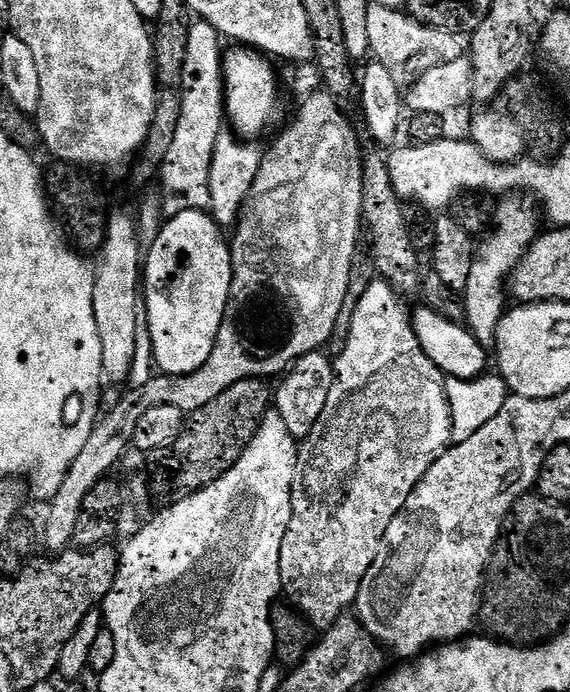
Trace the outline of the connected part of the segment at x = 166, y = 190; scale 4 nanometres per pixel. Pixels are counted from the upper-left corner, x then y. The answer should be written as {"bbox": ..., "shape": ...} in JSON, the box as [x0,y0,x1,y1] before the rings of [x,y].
{"bbox":[158,24,225,216],"shape":[[[212,24],[191,25],[186,60],[182,67],[181,113],[175,127],[174,142],[159,169],[158,191],[164,200],[164,216],[177,216],[186,210],[204,210],[210,205],[210,166],[214,142],[225,125],[224,53],[220,31]]]}

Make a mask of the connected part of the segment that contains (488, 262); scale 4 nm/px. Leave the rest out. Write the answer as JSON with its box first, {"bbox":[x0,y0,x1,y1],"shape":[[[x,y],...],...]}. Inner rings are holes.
{"bbox":[462,198,540,346],"shape":[[[504,198],[494,208],[494,223],[483,237],[476,253],[474,270],[470,270],[470,282],[466,282],[462,299],[464,299],[464,316],[468,331],[485,346],[491,345],[496,338],[500,320],[506,311],[506,285],[512,271],[520,264],[520,259],[528,253],[530,245],[536,241],[540,220],[532,209],[533,201],[528,198]],[[512,199],[512,200],[510,200]],[[522,199],[522,200],[516,200]]]}

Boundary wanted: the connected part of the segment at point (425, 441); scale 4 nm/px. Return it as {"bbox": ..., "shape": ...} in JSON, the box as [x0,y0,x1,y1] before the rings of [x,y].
{"bbox":[280,278,453,629],"shape":[[[376,278],[374,282],[360,296],[356,309],[352,312],[352,321],[348,324],[348,341],[344,349],[334,360],[334,375],[330,398],[326,398],[326,406],[322,410],[322,418],[314,422],[314,430],[304,437],[298,450],[296,459],[296,477],[292,483],[292,513],[286,530],[286,538],[282,538],[282,554],[280,555],[280,587],[283,595],[294,605],[300,615],[305,616],[317,629],[331,628],[337,618],[345,613],[352,605],[355,605],[356,595],[362,586],[362,578],[366,570],[374,562],[378,554],[378,546],[386,534],[386,526],[394,522],[394,518],[406,506],[406,498],[418,486],[420,479],[434,466],[434,462],[447,452],[453,443],[452,435],[452,408],[448,405],[448,389],[444,373],[426,358],[426,354],[420,349],[418,338],[412,329],[409,309],[404,309],[405,301],[396,293],[385,280]]]}

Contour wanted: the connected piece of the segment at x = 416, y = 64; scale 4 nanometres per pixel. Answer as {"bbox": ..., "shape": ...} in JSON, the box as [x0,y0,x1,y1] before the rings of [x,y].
{"bbox":[366,2,466,78],"shape":[[[379,2],[368,5],[366,38],[368,51],[374,57],[375,63],[386,65],[397,78],[419,77],[421,72],[434,66],[442,66],[446,62],[454,62],[466,55],[466,40],[461,33],[426,26],[408,15],[407,11],[387,8]]]}

